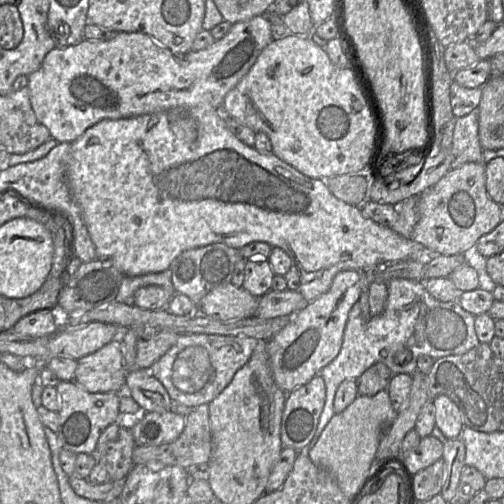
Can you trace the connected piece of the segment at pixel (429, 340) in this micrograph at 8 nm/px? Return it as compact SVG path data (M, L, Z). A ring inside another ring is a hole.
M396 278L387 283L388 297L382 314L365 320L359 301L351 308L344 330L339 354L318 373L326 386L325 405L315 434L318 437L335 414L334 398L339 385L346 379L356 380L372 365L385 364L393 375L412 375L417 370L417 360L422 355L439 359L461 355L479 345L475 332L475 317L456 301L441 302L426 289L424 281ZM404 349L412 353L407 364L397 364L395 355Z

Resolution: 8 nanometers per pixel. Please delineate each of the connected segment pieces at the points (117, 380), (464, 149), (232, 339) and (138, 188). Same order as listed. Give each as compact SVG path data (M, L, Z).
M119 337L77 362L74 381L88 392L125 392L126 370Z
M478 107L469 114L456 118L451 145L454 166L467 162L484 163L483 149L479 143L478 127Z
M182 334L175 344L149 368L170 398L188 407L208 404L231 382L237 370L249 360L258 339L248 336Z
M174 108L127 118L104 119L97 122L71 143L68 155L67 183L73 199L81 209L88 233L95 246L97 259L111 261L120 272L129 276L167 271L172 261L188 249L212 243L223 243L229 247L241 249L251 242L261 241L268 243L271 247L279 247L288 254L291 265L297 268L300 276L300 285L295 290L298 290L309 303L327 292L334 277L341 271L372 270L376 266L385 266L387 262L405 260L414 260L426 264L440 255L413 239L405 238L391 228L379 225L364 217L360 207L349 205L336 198L329 191L324 180L305 176L273 153L260 153L254 147L245 145L231 132L217 111L211 108Z

